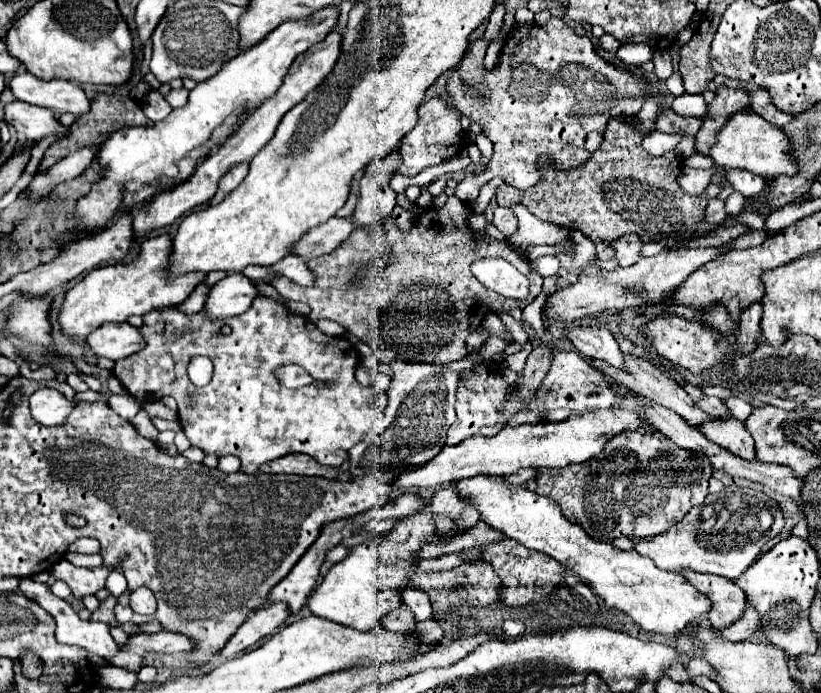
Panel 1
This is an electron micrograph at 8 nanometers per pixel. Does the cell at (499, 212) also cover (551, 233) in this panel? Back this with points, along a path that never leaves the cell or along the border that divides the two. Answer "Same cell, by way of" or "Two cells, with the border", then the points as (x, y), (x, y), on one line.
Two cells, with the border (507, 238), (510, 238), (518, 230), (518, 218), (516, 217), (516, 215), (514, 215), (512, 208)

